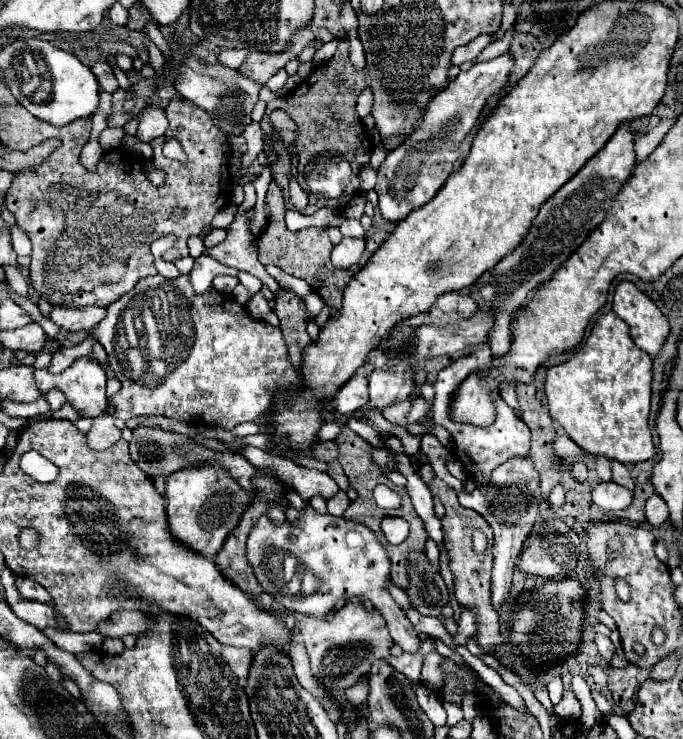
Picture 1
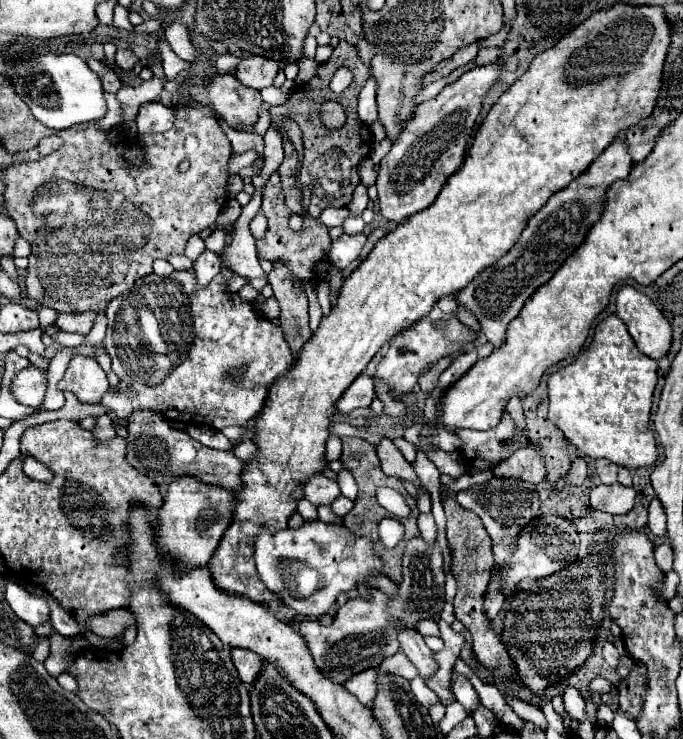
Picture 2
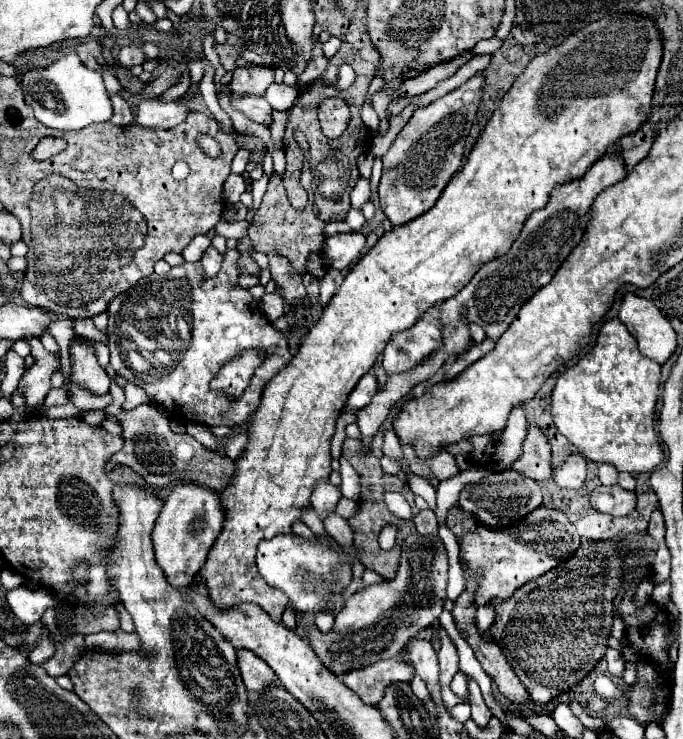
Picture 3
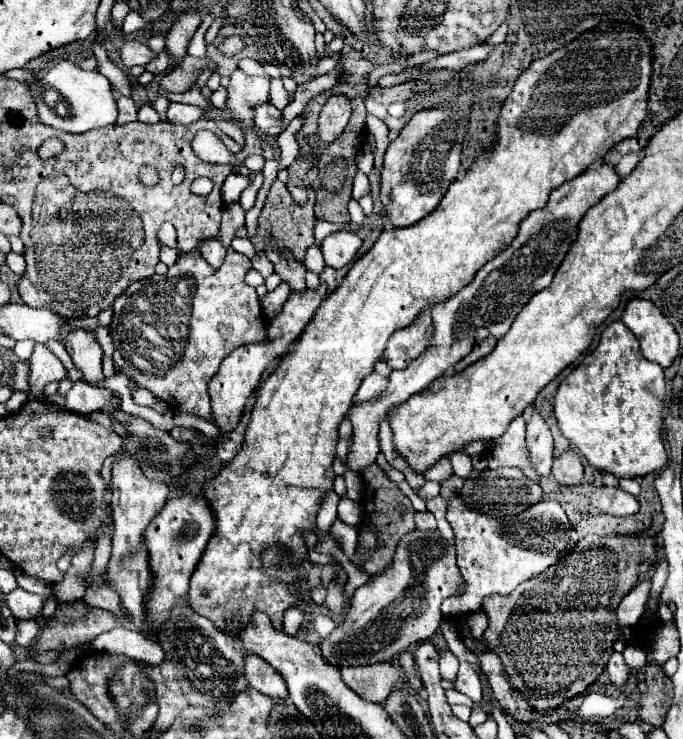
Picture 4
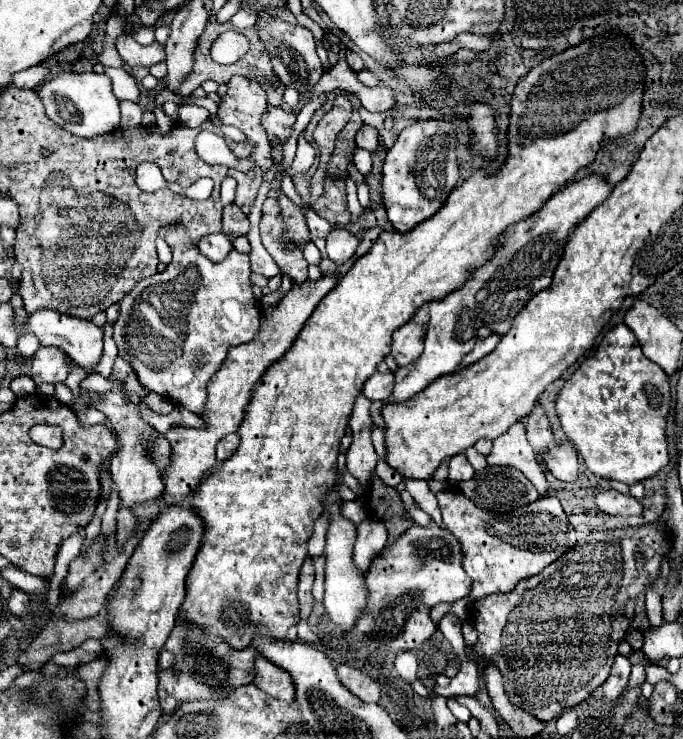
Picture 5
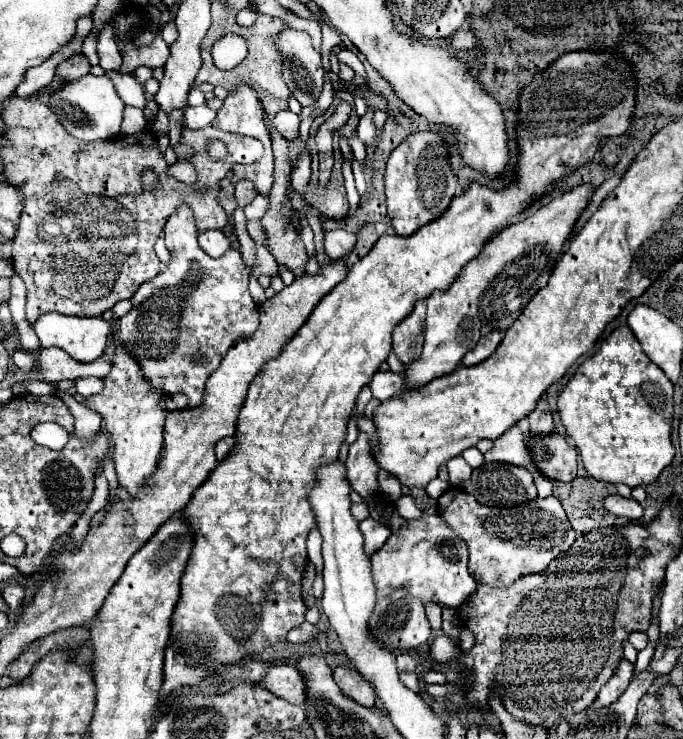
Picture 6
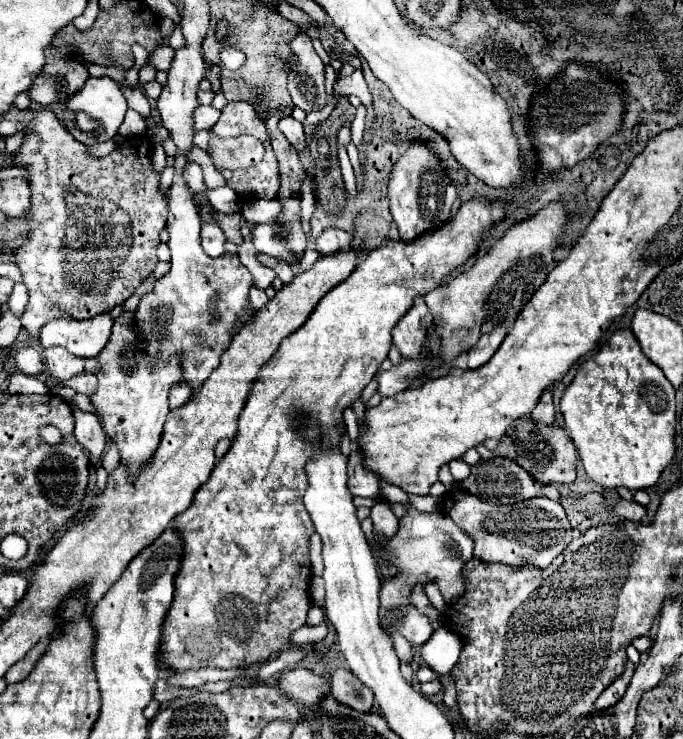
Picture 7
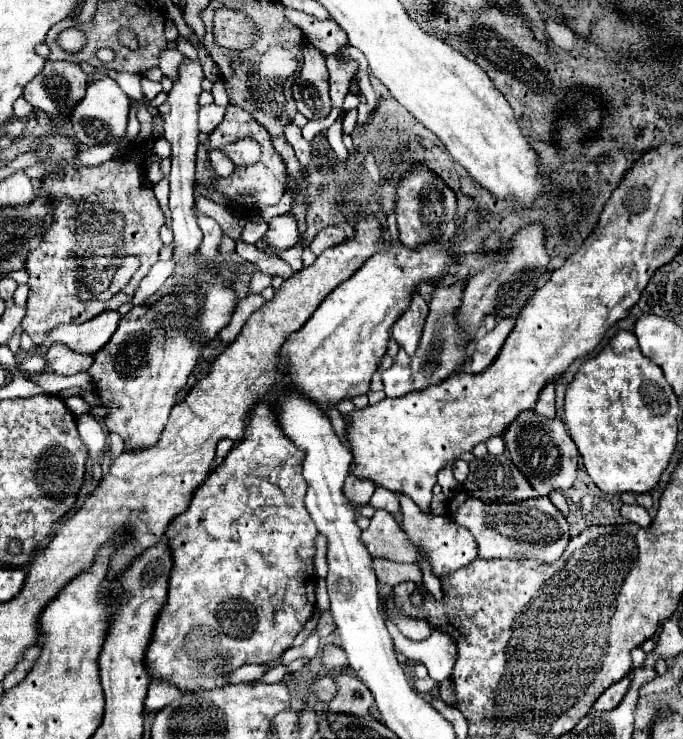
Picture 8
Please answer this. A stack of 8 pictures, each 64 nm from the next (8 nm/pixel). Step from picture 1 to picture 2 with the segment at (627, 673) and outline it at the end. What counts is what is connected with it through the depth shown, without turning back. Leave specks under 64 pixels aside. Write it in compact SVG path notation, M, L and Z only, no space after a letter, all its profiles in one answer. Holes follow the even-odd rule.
M636 664L632 668L630 676L626 680L622 680L616 698L618 698L620 710L628 718L636 720L636 716L640 716L640 708L644 704L644 694L646 694L646 682L648 682L648 676L646 676L646 668L642 664Z

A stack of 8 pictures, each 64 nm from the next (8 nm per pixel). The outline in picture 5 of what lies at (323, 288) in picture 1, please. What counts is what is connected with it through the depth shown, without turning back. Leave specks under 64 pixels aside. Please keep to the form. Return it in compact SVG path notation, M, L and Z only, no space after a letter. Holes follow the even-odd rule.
M280 192L280 196L278 196L278 204L280 204L280 210L282 210L284 224L286 224L286 236L290 236L292 242L294 242L298 248L304 248L304 244L310 240L310 230L308 230L308 226L306 226L304 214L302 214L300 208L296 208L282 192Z

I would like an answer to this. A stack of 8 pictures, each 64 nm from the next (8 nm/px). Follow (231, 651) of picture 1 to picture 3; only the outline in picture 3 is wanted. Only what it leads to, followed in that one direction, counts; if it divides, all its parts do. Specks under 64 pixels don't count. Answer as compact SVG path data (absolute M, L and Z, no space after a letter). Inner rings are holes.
M238 650L238 666L240 666L246 688L252 692L264 692L264 688L272 688L280 684L272 668L268 668L264 660L260 660L256 654L248 650Z

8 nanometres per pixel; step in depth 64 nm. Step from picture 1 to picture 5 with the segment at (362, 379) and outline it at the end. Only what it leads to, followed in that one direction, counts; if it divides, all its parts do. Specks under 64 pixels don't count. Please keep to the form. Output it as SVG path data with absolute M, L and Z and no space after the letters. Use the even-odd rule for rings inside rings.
M374 372L364 384L362 392L370 400L388 400L388 396L392 394L392 384L394 384L392 372Z

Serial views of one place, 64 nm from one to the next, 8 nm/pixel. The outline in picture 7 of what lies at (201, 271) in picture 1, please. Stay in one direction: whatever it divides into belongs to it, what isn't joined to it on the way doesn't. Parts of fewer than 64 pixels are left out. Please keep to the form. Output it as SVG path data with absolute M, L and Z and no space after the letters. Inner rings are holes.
M204 222L201 225L201 240L204 252L210 258L218 258L218 256L224 254L224 242L226 242L226 238L222 236L222 230L220 230L218 224Z

